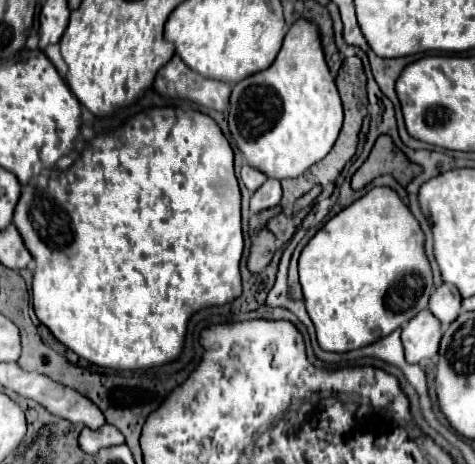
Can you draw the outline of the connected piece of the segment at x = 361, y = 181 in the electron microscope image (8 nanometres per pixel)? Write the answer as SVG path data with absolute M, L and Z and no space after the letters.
M379 136L369 158L353 174L351 188L361 190L365 184L369 184L371 180L383 174L391 174L401 186L407 186L419 172L421 172L421 166L409 162L405 154L393 146L389 136Z

